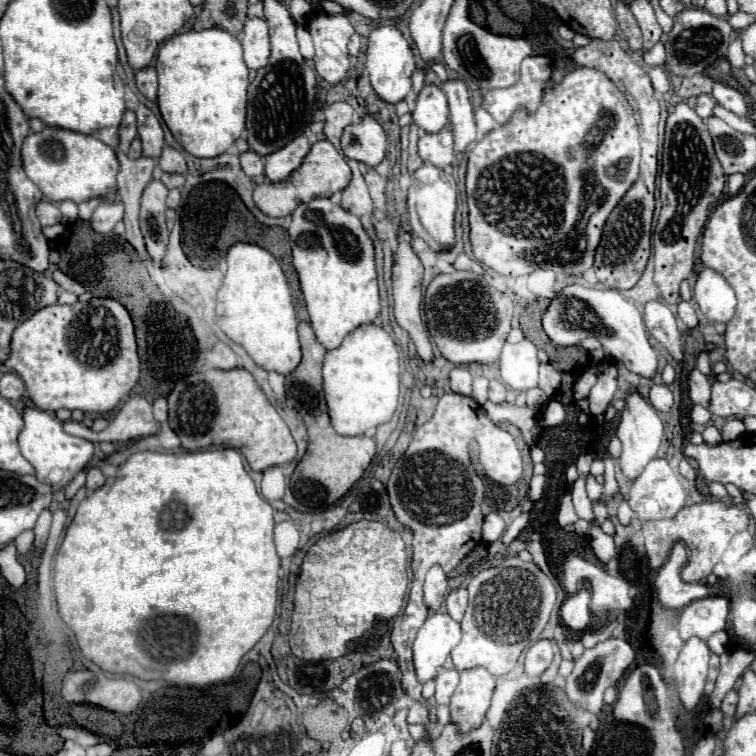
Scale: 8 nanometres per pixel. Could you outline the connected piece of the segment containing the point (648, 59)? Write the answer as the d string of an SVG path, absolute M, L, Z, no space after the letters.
M658 42L658 44L656 44L656 46L652 46L650 50L642 50L642 60L644 60L644 64L648 64L648 66L664 64L664 60L666 60L664 44L662 44L662 42Z

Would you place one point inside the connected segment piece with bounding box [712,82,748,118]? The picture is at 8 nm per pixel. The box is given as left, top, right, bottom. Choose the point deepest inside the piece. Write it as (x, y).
(730, 98)

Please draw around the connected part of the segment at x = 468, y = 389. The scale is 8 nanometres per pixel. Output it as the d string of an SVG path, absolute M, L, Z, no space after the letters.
M454 366L450 372L450 386L456 394L472 394L472 372L466 366Z

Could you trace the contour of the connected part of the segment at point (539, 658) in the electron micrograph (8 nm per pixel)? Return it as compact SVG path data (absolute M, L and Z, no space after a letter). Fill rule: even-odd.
M538 640L528 652L526 652L526 674L528 676L540 676L554 658L554 642L550 640Z

